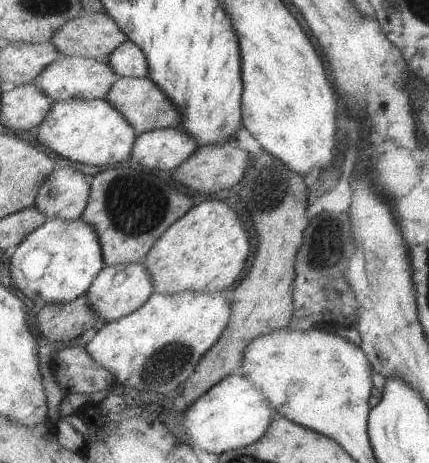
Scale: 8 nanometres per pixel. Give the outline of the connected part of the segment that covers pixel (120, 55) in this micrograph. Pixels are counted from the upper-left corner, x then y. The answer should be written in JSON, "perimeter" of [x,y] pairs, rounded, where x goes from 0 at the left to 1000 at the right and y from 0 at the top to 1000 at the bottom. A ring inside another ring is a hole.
{"perimeter":[[[291,86],[268,112],[259,112],[247,132],[282,166],[347,166],[347,134],[343,119],[315,91]]]}

